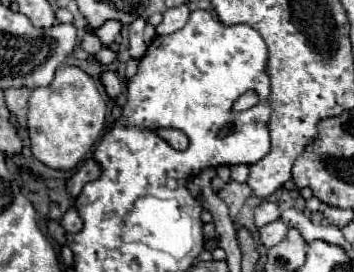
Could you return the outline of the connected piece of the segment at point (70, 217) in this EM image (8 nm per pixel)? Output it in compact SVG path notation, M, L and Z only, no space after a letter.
M69 209L69 211L63 215L61 225L63 225L63 229L65 229L67 233L79 233L81 227L83 227L83 221L79 219L79 215L77 215L75 209Z

